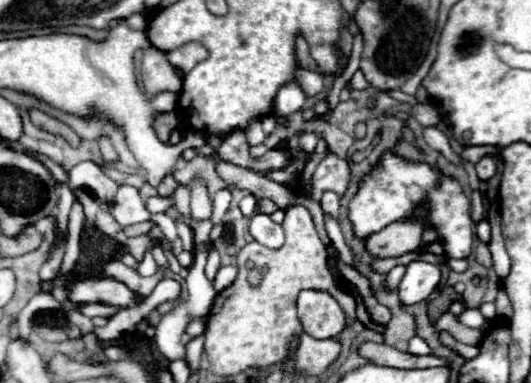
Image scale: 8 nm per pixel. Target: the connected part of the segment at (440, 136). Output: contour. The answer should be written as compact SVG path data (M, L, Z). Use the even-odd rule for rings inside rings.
M434 126L424 128L424 140L426 140L426 144L428 144L430 148L438 150L438 152L440 152L444 158L448 158L452 164L454 164L454 162L460 162L458 154L454 154L454 150L452 150L452 146L450 146L450 138L448 138L444 132L440 132L438 128L434 128Z

